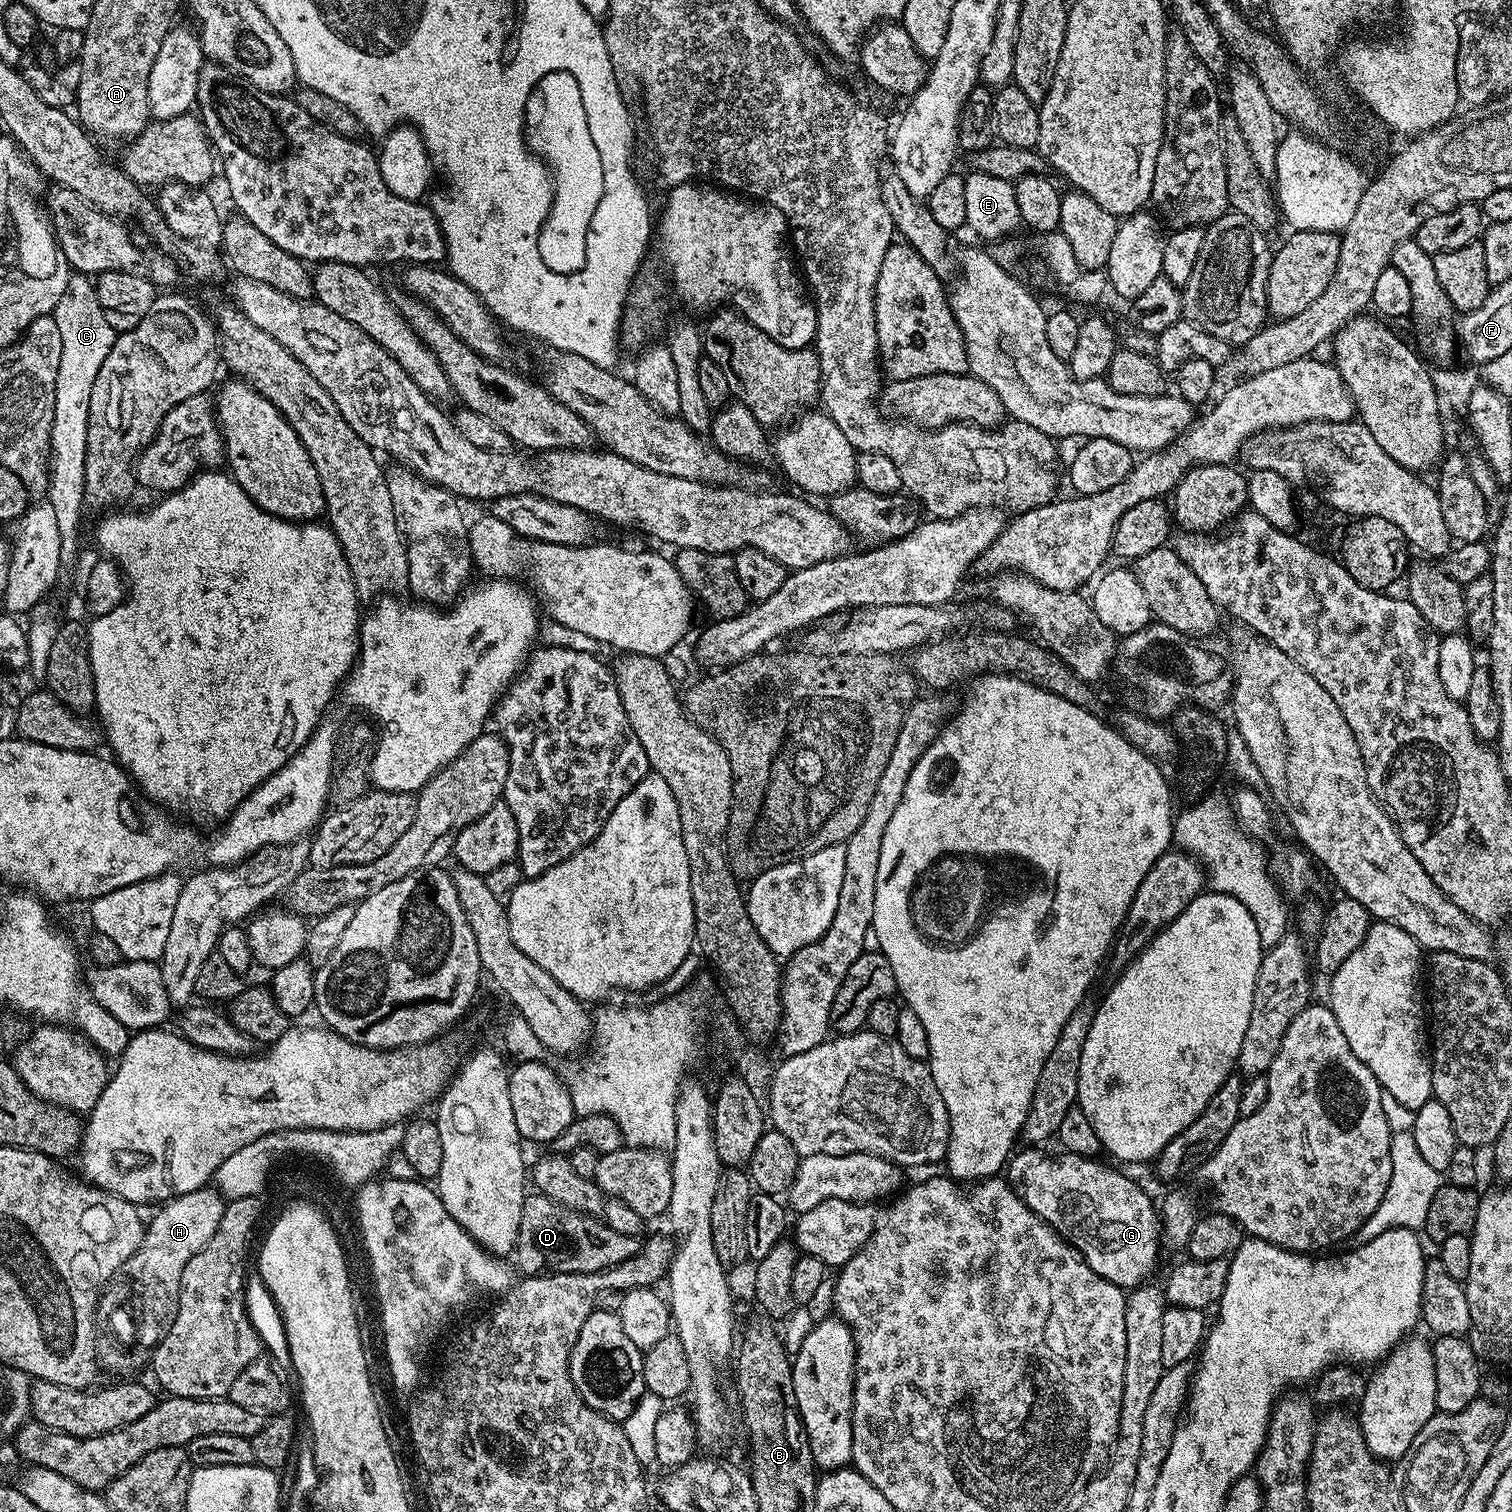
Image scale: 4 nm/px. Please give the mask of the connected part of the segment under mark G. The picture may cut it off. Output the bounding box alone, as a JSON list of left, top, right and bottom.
[1006,1146,1162,1290]

